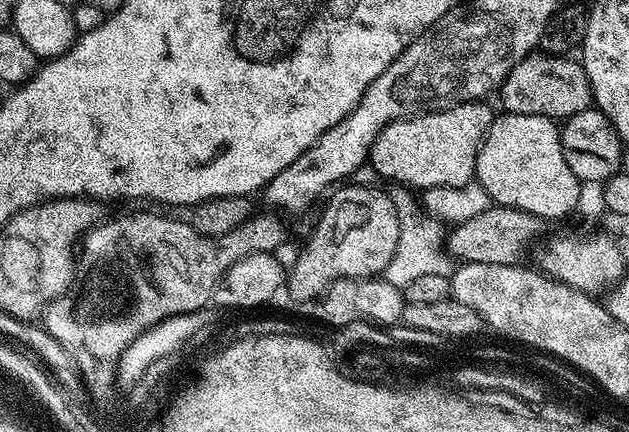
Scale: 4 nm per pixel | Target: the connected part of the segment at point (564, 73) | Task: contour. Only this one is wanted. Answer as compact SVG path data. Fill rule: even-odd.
M532 53L526 55L520 63L513 65L503 81L503 86L498 88L497 96L503 102L502 110L509 115L532 115L533 117L549 117L556 121L572 119L577 113L588 110L592 106L591 86L589 77L585 73L582 62L571 57L556 57L546 53Z

